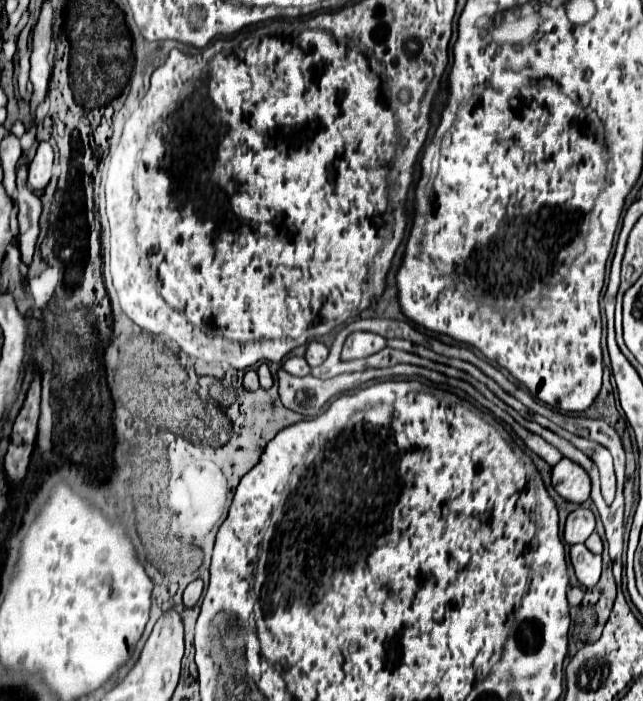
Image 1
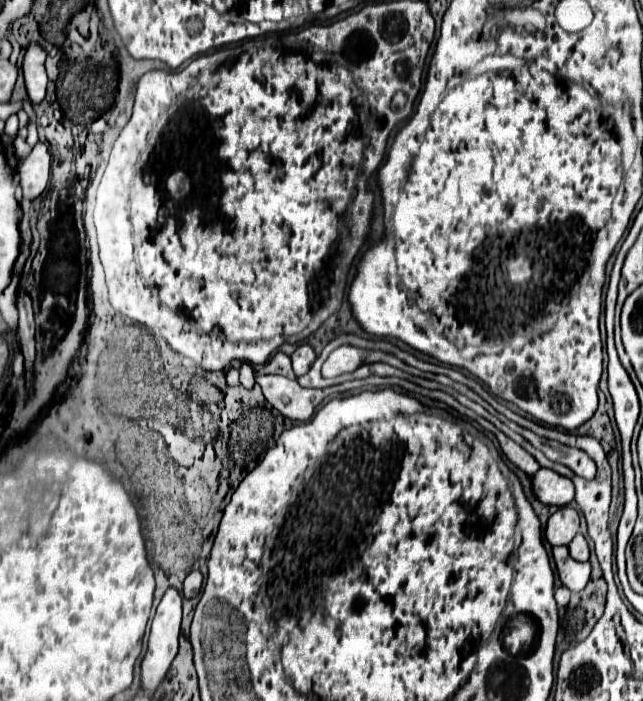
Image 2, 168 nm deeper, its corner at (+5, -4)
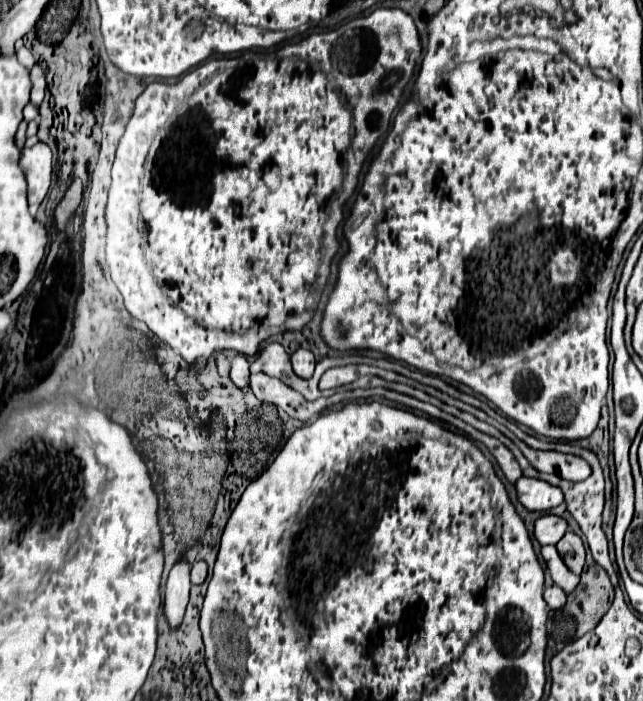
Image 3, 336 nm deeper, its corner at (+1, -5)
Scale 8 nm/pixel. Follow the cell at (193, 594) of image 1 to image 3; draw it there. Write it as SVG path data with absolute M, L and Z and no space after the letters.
M204 560L194 562L192 564L192 584L202 584L206 580L206 572L208 572L208 568L206 568Z

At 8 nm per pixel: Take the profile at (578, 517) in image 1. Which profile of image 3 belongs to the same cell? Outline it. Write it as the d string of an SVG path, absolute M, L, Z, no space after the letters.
M540 516L534 522L534 538L544 546L544 544L556 544L564 532L568 530L568 524L560 516Z

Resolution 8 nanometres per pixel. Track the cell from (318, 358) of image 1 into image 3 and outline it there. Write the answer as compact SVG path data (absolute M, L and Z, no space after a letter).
M296 350L292 354L292 368L294 368L296 376L310 378L314 374L314 366L316 366L316 358L310 350Z

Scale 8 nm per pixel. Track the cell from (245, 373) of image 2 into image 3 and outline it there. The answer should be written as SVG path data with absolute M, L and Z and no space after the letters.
M234 356L232 358L232 366L230 366L230 380L238 388L244 388L244 386L248 386L248 376L250 376L248 360L244 356Z

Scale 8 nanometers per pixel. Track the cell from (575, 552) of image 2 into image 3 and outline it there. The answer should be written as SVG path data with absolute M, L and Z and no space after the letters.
M566 532L560 538L560 542L556 544L556 550L562 556L564 564L568 566L568 570L572 570L574 574L580 574L582 572L586 552L584 552L584 544L582 544L580 536L576 536L574 532Z

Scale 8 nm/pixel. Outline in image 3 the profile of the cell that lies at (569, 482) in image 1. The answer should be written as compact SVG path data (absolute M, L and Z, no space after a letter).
M518 478L518 482L514 482L514 486L516 486L518 502L530 512L532 510L546 512L564 502L560 488L556 488L548 482L536 480L536 478Z

